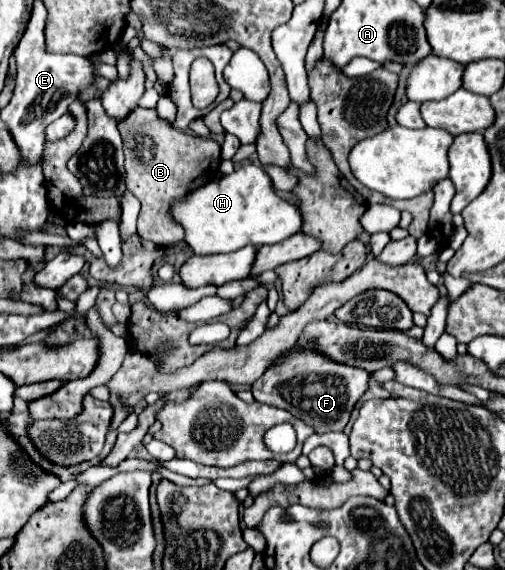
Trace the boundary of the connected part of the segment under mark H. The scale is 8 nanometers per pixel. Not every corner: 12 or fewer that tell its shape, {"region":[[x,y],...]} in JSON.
{"region":[[244,164],[172,206],[196,254],[278,244],[300,208]]}

